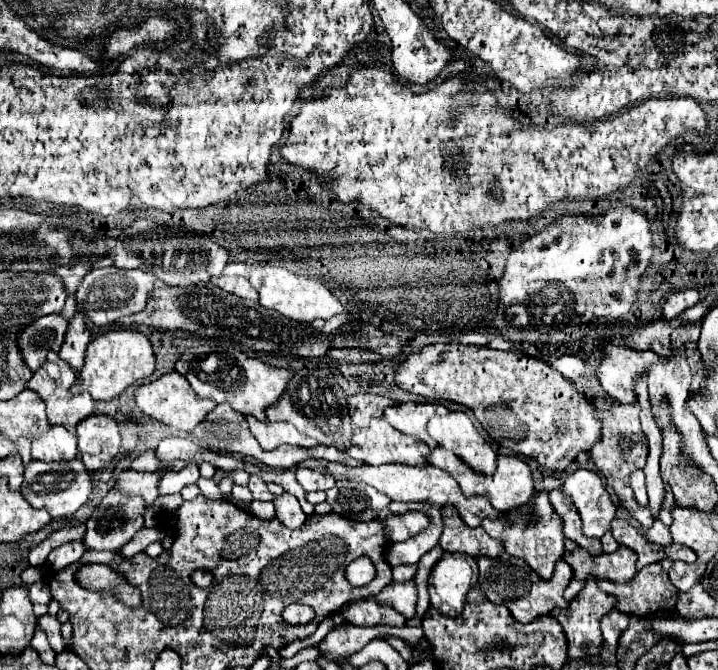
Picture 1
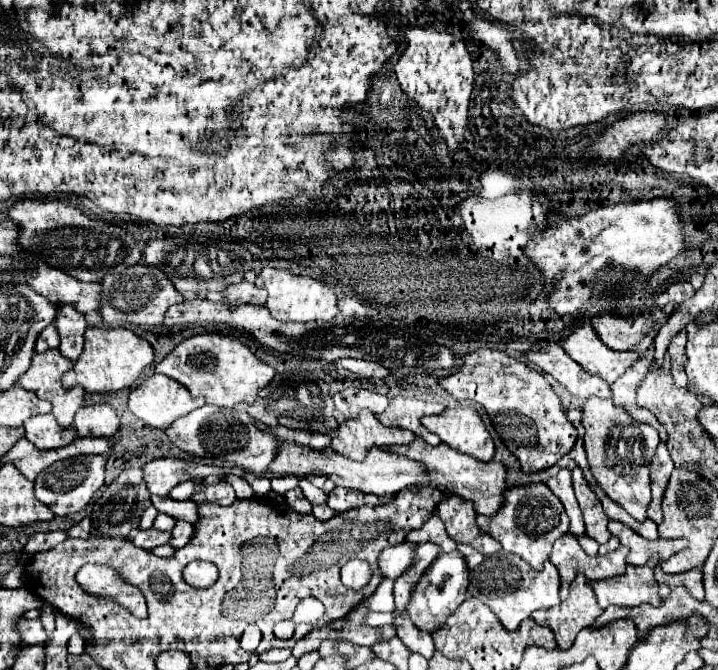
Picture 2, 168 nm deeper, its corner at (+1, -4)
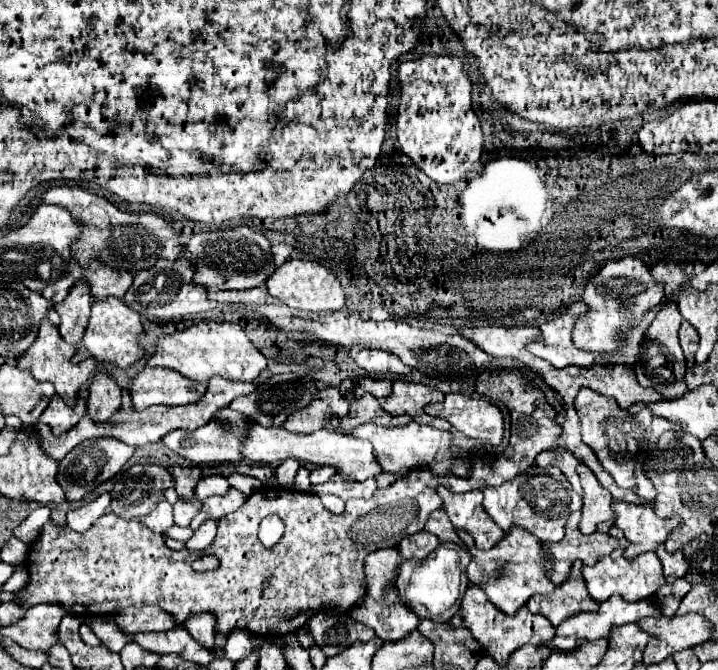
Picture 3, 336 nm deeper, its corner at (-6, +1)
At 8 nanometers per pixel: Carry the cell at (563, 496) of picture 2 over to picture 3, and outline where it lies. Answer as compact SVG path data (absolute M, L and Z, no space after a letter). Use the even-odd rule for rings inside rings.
M556 447L556 449L548 449L548 451L542 451L538 457L536 457L536 465L538 467L558 467L564 477L568 477L568 481L574 485L576 493L582 497L582 485L580 485L580 479L578 479L578 473L576 473L576 467L580 465L580 461L564 447Z

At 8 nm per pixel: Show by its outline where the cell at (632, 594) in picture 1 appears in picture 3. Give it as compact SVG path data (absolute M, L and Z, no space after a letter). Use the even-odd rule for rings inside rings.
M616 549L610 555L602 557L596 565L592 567L584 567L582 575L586 579L586 587L592 599L596 599L598 603L610 599L612 595L620 595L624 601L640 601L640 599L648 599L652 597L664 583L664 571L660 565L660 559L656 557L656 553L642 553L636 555L634 559L626 559L624 557L624 549Z

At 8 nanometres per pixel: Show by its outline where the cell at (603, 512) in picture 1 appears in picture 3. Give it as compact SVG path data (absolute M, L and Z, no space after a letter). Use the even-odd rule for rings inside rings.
M584 463L578 467L578 475L582 481L582 489L584 489L584 507L582 507L580 531L584 535L590 535L590 533L596 533L600 523L614 521L616 515L612 513L610 493L598 483L596 475Z

